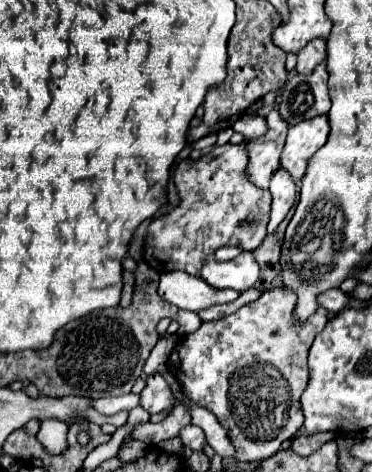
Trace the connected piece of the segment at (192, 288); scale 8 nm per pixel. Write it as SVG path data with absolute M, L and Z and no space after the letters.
M164 272L160 276L158 294L176 308L194 312L214 304L232 302L240 296L238 290L214 290L206 282L200 282L200 278L184 272Z

